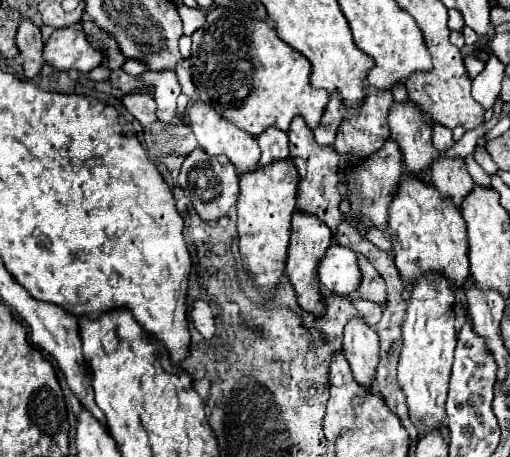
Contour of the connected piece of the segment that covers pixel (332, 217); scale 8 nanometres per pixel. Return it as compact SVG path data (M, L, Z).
M295 117L291 121L291 131L287 131L287 137L291 143L291 155L297 155L307 163L307 175L305 179L299 181L297 209L317 215L323 223L327 223L331 231L335 231L337 225L343 221L343 213L339 211L341 195L337 189L337 183L339 183L337 171L341 165L339 153L335 151L335 147L319 147L319 143L315 143L313 139L313 131L307 127L307 123L303 123L303 117Z

